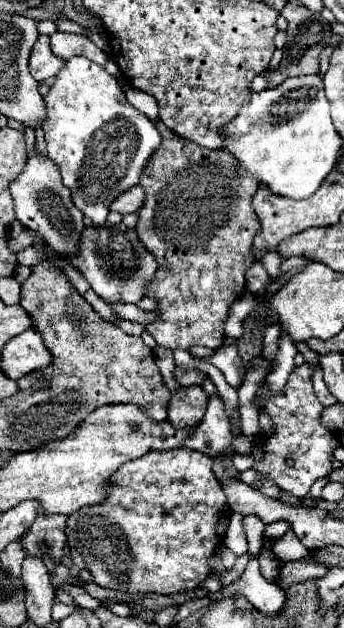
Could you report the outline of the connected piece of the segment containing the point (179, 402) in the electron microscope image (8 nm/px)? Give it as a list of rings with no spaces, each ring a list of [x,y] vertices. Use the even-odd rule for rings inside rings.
[[[180,387],[168,405],[168,421],[178,427],[196,427],[202,421],[202,413],[206,413],[208,395],[202,387]]]

